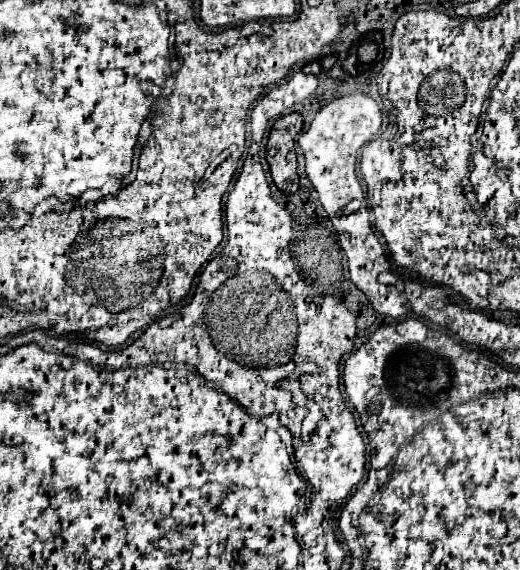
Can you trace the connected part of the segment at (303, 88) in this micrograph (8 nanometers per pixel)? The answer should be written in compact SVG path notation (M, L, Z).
M295 72L291 78L291 96L293 96L293 104L305 100L307 96L311 96L317 88L317 78L313 74L303 74L303 72Z

